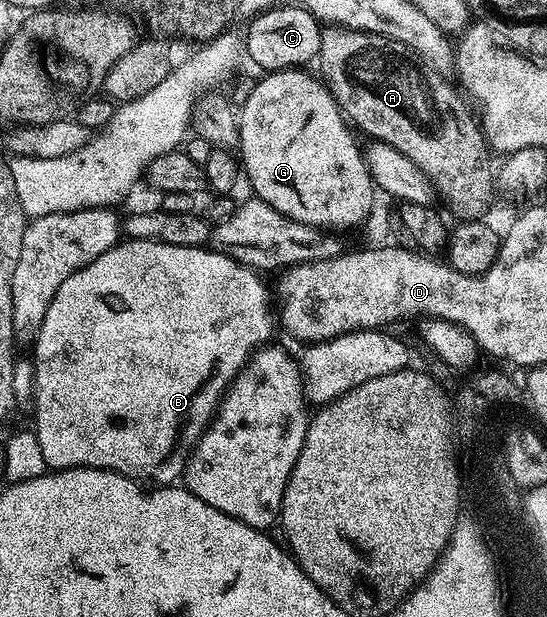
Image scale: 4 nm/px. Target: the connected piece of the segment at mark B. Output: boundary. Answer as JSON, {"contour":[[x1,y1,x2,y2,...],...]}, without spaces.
{"contour":[[137,239,119,240,118,244,104,251,104,255,92,259,88,267,80,267,80,271,68,275,48,305,44,323,32,341,35,369,32,429,38,435,47,470,110,469,114,473,133,477,139,483,154,481,150,483,158,487,173,486,177,482,174,480,177,477,179,480,185,474,186,462,190,460,194,446,202,438,206,426,213,421,214,414,222,404,222,397,234,382,234,376,244,368,255,350,271,340,272,305,266,302,266,285,258,277,261,276,247,265,210,247,180,247,163,241]]}

